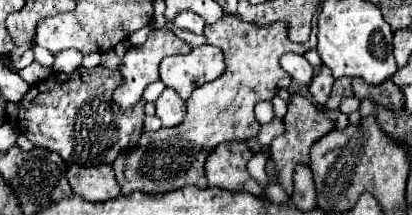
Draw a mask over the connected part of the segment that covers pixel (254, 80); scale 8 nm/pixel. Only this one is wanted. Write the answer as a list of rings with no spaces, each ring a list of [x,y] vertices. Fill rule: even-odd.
[[[223,16],[219,22],[205,26],[203,36],[207,44],[219,46],[225,54],[225,72],[197,90],[186,101],[187,116],[175,128],[161,128],[157,132],[143,132],[139,144],[131,150],[125,150],[115,162],[115,176],[123,194],[135,190],[147,194],[171,192],[187,184],[207,188],[205,178],[205,160],[215,146],[229,140],[249,140],[259,132],[259,122],[255,120],[253,106],[261,100],[271,100],[277,94],[277,88],[287,88],[291,76],[279,66],[279,58],[287,52],[305,54],[317,46],[317,36],[311,36],[305,44],[293,44],[287,38],[285,22],[275,22],[267,26],[243,24],[235,16]]]

